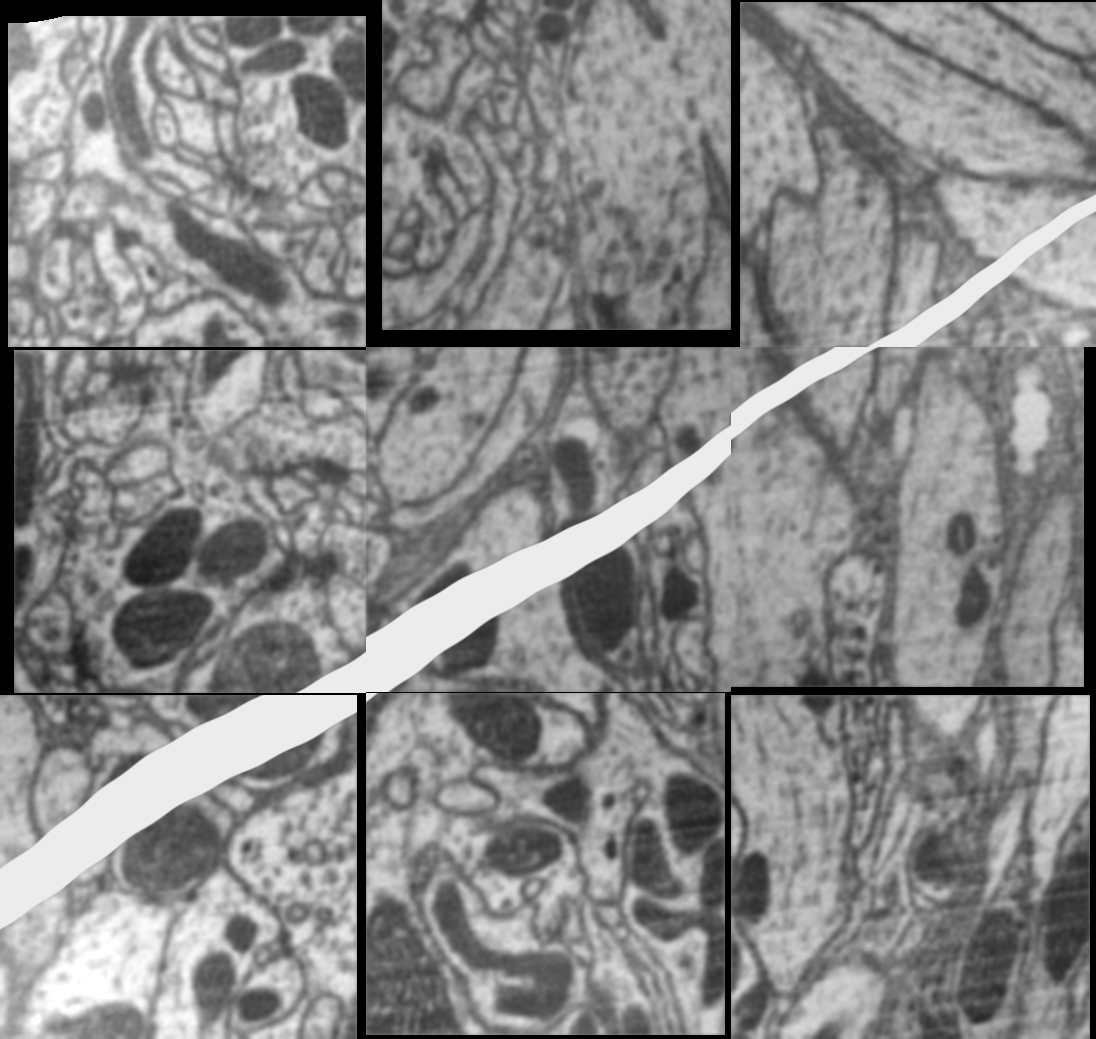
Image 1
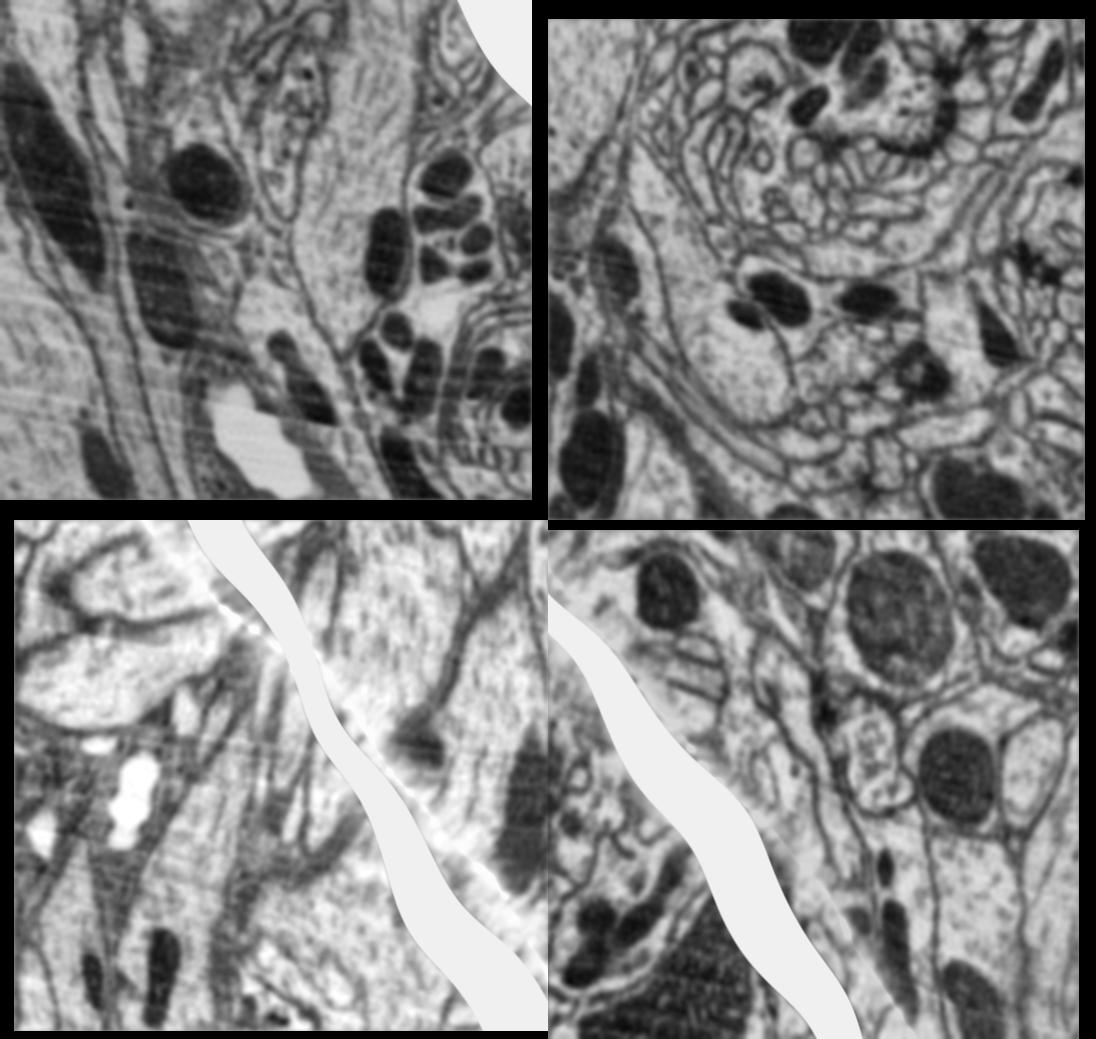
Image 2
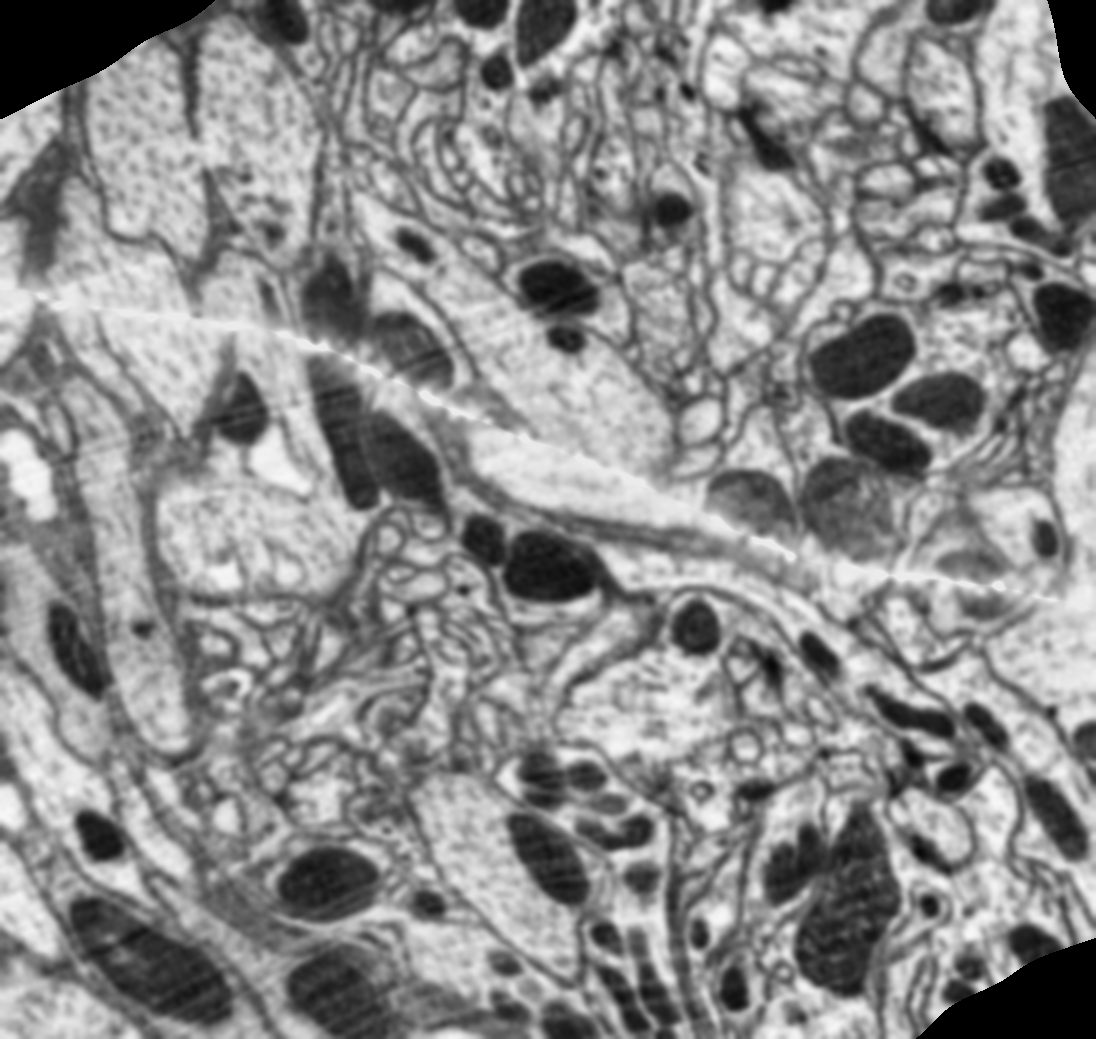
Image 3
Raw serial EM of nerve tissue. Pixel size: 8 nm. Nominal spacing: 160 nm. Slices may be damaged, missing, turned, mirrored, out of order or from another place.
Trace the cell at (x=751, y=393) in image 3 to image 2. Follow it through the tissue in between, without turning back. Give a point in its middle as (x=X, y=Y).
(x=850, y=469)

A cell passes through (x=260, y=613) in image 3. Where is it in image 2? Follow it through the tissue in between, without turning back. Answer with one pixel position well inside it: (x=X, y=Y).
(x=281, y=1026)

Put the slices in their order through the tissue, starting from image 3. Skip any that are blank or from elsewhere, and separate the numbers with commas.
3, 2, 1

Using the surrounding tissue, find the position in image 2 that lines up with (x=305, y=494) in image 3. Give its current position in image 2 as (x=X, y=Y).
(x=458, y=869)

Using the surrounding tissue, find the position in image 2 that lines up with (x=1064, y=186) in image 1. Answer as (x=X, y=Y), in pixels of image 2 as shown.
(x=165, y=602)

